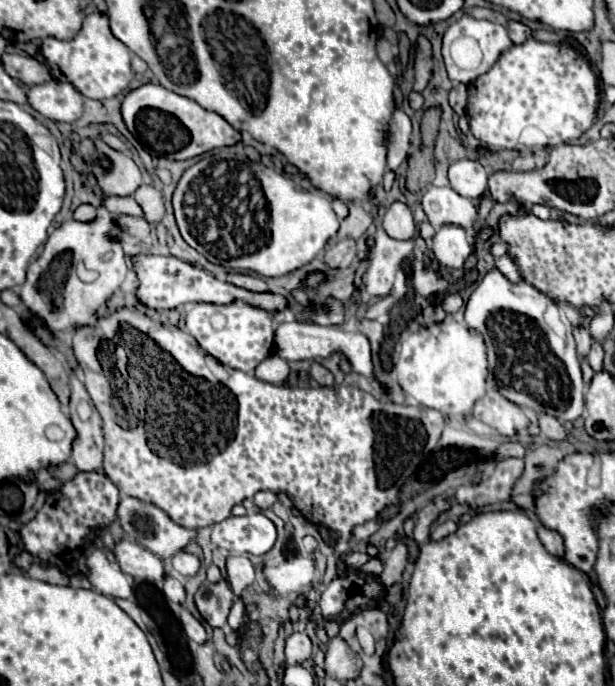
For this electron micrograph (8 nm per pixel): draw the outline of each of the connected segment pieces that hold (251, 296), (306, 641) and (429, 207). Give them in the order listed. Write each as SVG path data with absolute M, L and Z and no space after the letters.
M138 256L136 258L136 274L140 280L138 286L138 298L156 310L168 310L168 308L176 308L180 304L186 302L212 302L212 304L228 304L232 300L242 300L254 306L260 306L264 310L284 310L286 308L286 298L280 294L256 294L244 288L236 288L234 284L228 282L220 282L214 276L206 274L204 270L178 260L174 256Z
M296 632L286 640L286 662L288 664L304 664L312 654L312 642L308 634Z
M430 186L420 200L424 214L428 216L428 222L434 228L440 228L444 224L458 224L462 228L470 228L472 220L476 218L474 204L460 196L450 186Z

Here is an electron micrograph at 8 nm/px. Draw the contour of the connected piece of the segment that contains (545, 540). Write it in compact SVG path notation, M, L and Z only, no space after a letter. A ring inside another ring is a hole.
M540 528L540 530L538 530L538 536L540 536L544 548L546 548L552 556L564 554L564 542L562 542L562 538L560 538L558 532L552 532L552 530L546 530L546 528Z

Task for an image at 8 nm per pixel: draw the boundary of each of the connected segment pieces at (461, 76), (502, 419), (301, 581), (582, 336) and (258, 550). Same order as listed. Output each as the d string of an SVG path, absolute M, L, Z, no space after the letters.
M464 14L458 22L450 24L444 34L442 56L448 70L448 78L452 82L462 82L462 84L474 82L478 76L488 72L490 66L498 60L498 56L510 46L512 46L512 40L508 38L508 32L504 26L488 22L488 20L476 20Z
M498 390L486 392L486 396L476 402L474 418L496 428L502 436L514 436L520 428L530 424L522 408L514 402L508 402Z
M312 556L308 558L292 558L282 562L274 568L264 568L264 578L270 582L274 594L286 594L294 592L314 580L316 572L316 560Z
M576 326L574 328L574 338L576 338L576 348L578 348L578 356L584 358L590 350L590 344L592 344L592 336L588 332L588 328L584 326Z
M260 512L246 514L246 516L228 516L224 522L218 522L218 524L212 526L212 542L218 548L228 550L230 554L254 554L254 556L262 556L276 542L276 526L274 526L272 520L268 520Z

